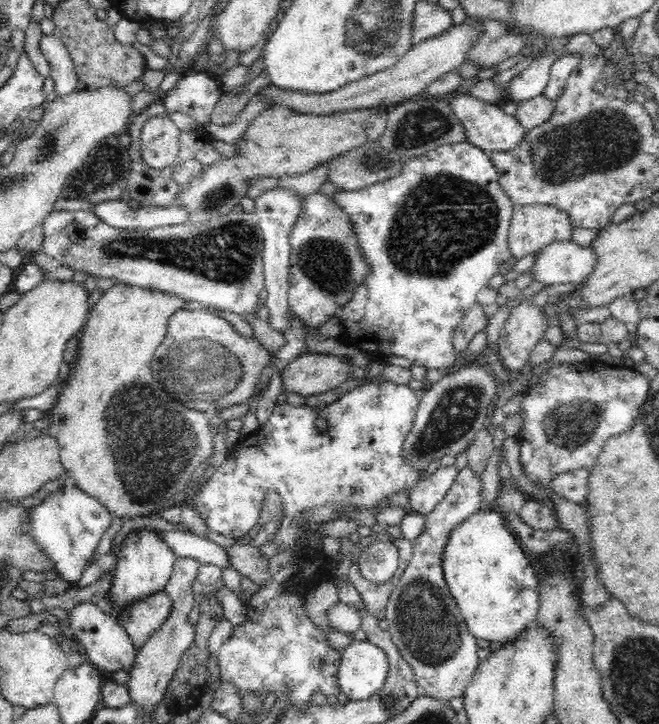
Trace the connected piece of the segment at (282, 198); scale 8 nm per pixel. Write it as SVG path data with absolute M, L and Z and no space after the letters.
M276 186L272 190L262 192L255 201L256 220L262 229L264 237L263 267L265 272L265 289L267 290L266 308L268 308L268 322L270 327L276 331L284 333L287 330L289 312L288 300L288 278L290 274L291 246L289 245L289 234L293 224L301 213L301 202L304 198L296 196L289 190L284 190L281 186Z

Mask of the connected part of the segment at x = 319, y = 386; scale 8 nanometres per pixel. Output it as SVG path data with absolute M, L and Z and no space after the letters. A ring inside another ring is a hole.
M303 354L281 372L284 392L303 398L326 393L346 382L353 367L334 355Z

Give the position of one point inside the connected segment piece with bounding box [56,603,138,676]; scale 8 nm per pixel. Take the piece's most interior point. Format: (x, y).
(107, 643)

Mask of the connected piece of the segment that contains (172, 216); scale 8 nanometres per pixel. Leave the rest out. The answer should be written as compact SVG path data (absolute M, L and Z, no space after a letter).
M122 200L102 201L93 206L93 213L108 226L117 229L148 230L159 226L177 225L187 221L188 213L177 203L170 206L130 208Z

